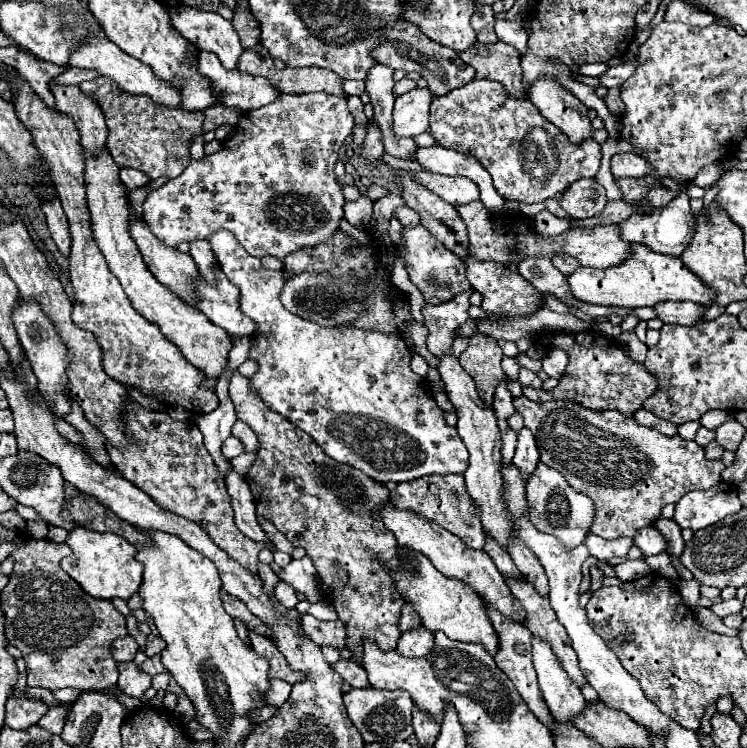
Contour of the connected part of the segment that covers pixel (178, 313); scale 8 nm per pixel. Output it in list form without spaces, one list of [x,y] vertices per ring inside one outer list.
[[[84,150],[84,182],[86,182],[86,200],[88,210],[92,216],[92,236],[96,240],[96,246],[106,258],[106,264],[110,272],[120,280],[124,292],[128,294],[132,306],[150,322],[158,324],[160,332],[180,348],[180,352],[202,370],[206,376],[212,376],[218,380],[228,364],[228,352],[232,350],[232,340],[228,340],[228,334],[212,324],[202,312],[190,308],[184,304],[176,294],[168,292],[164,284],[160,284],[152,272],[148,272],[148,266],[142,260],[142,254],[130,234],[130,210],[128,210],[128,188],[120,182],[118,176],[118,164],[110,156],[110,152],[100,152],[100,156]]]

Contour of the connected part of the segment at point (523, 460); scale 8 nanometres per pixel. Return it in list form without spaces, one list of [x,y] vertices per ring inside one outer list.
[[[522,428],[518,432],[518,446],[516,446],[516,454],[514,454],[512,462],[514,462],[514,466],[520,468],[522,476],[528,478],[534,472],[538,460],[540,460],[540,456],[538,456],[536,440],[528,428]]]

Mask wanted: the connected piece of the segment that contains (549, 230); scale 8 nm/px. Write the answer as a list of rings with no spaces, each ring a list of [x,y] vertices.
[[[548,210],[538,212],[536,216],[532,216],[532,220],[536,222],[536,228],[538,232],[542,232],[542,236],[558,236],[560,232],[566,232],[570,228],[570,220],[556,218]]]

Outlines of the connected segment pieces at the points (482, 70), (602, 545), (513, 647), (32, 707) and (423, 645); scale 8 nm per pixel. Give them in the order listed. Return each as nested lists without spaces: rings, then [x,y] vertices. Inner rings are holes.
[[[504,42],[494,44],[472,44],[468,50],[458,52],[460,60],[476,70],[476,78],[488,78],[504,84],[510,96],[526,100],[520,68],[520,52]]]
[[[590,534],[588,540],[586,540],[588,552],[590,552],[594,558],[602,560],[602,562],[608,562],[610,558],[616,558],[616,556],[624,558],[626,552],[632,548],[632,544],[634,544],[634,540],[628,540],[628,538],[604,540],[604,538],[596,536],[596,534]]]
[[[484,602],[484,610],[488,612],[488,618],[490,618],[490,622],[492,622],[492,626],[496,628],[496,634],[498,634],[498,650],[496,650],[496,656],[494,656],[496,666],[512,680],[512,684],[516,686],[516,690],[520,692],[520,696],[524,698],[528,708],[536,714],[536,718],[540,718],[540,722],[544,722],[548,728],[552,728],[548,706],[544,704],[544,698],[540,696],[540,688],[536,684],[536,670],[532,668],[532,654],[530,654],[532,634],[522,624],[518,624],[518,622],[510,620],[508,616],[496,612],[496,608],[488,608],[486,602]]]
[[[10,696],[6,704],[6,726],[14,730],[28,730],[30,726],[36,726],[46,712],[48,706],[42,700]]]
[[[420,626],[416,630],[404,632],[396,650],[402,656],[410,656],[410,658],[416,656],[416,658],[420,658],[420,656],[426,656],[432,650],[432,646],[434,646],[434,634],[428,632],[424,626]]]

